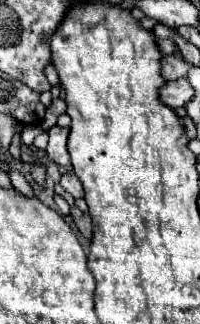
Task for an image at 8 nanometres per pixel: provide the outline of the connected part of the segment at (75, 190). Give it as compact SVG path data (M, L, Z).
M72 169L60 177L60 185L62 185L72 197L82 197L82 195L84 195L82 185L80 185L80 179L76 177L76 173L74 173Z

